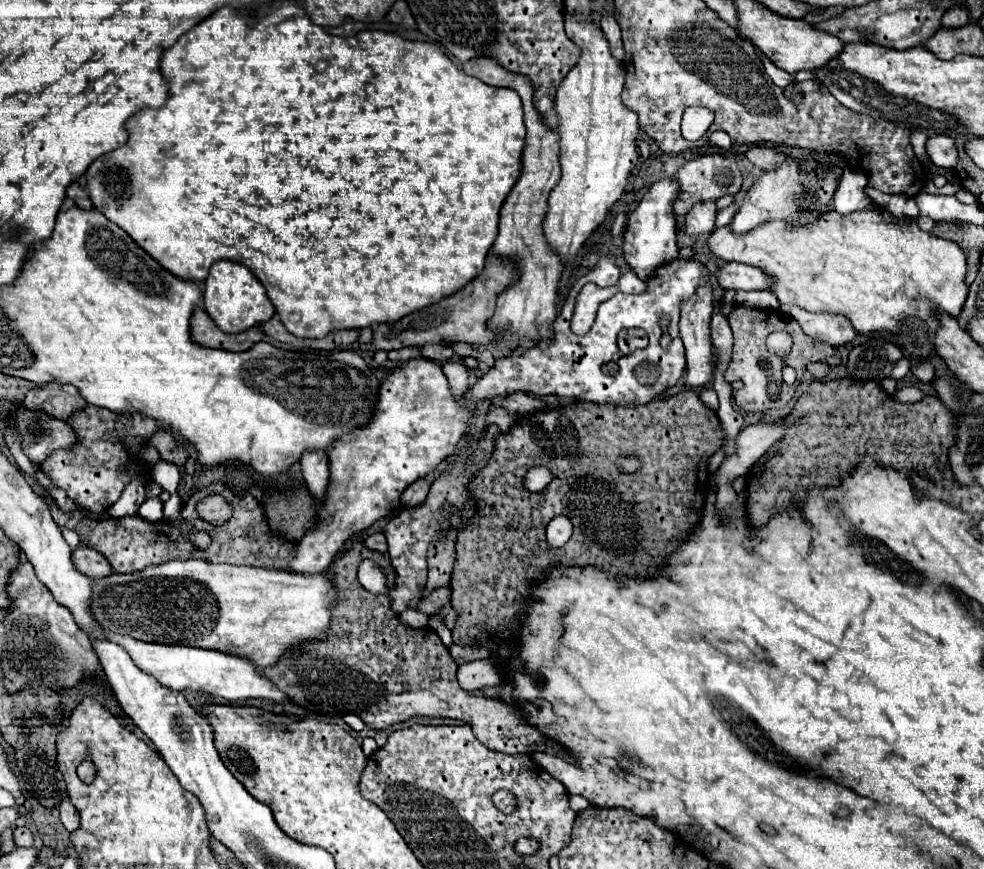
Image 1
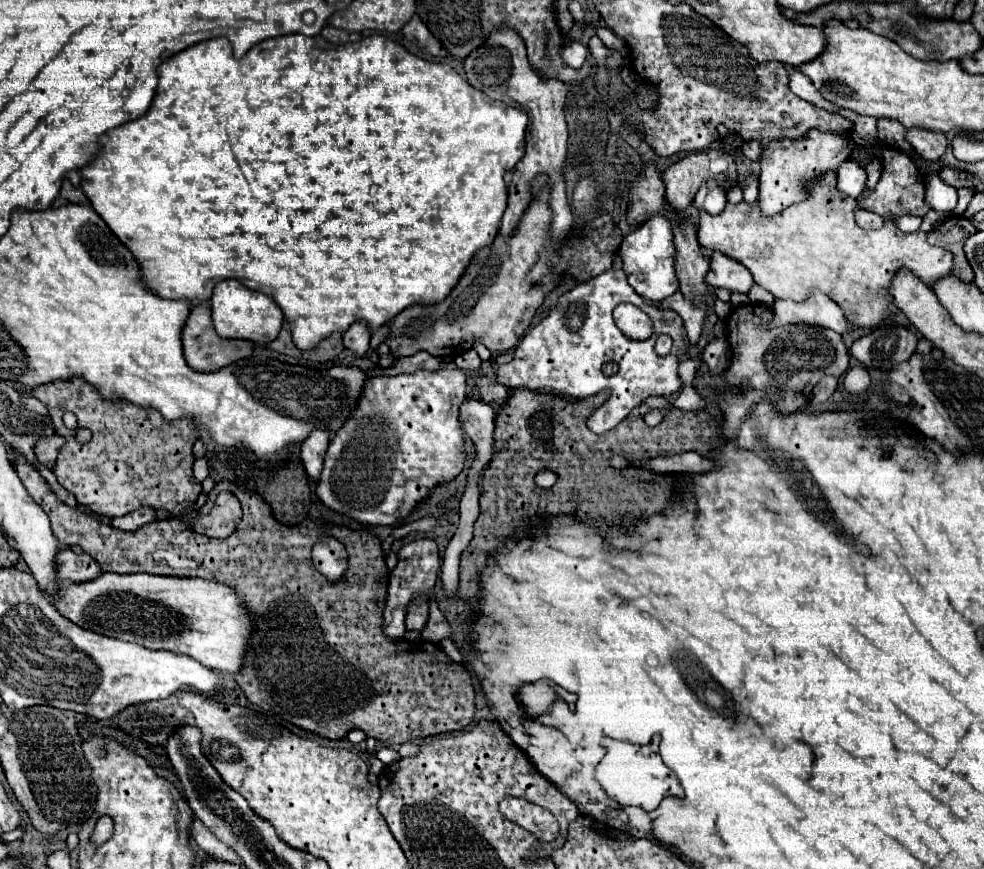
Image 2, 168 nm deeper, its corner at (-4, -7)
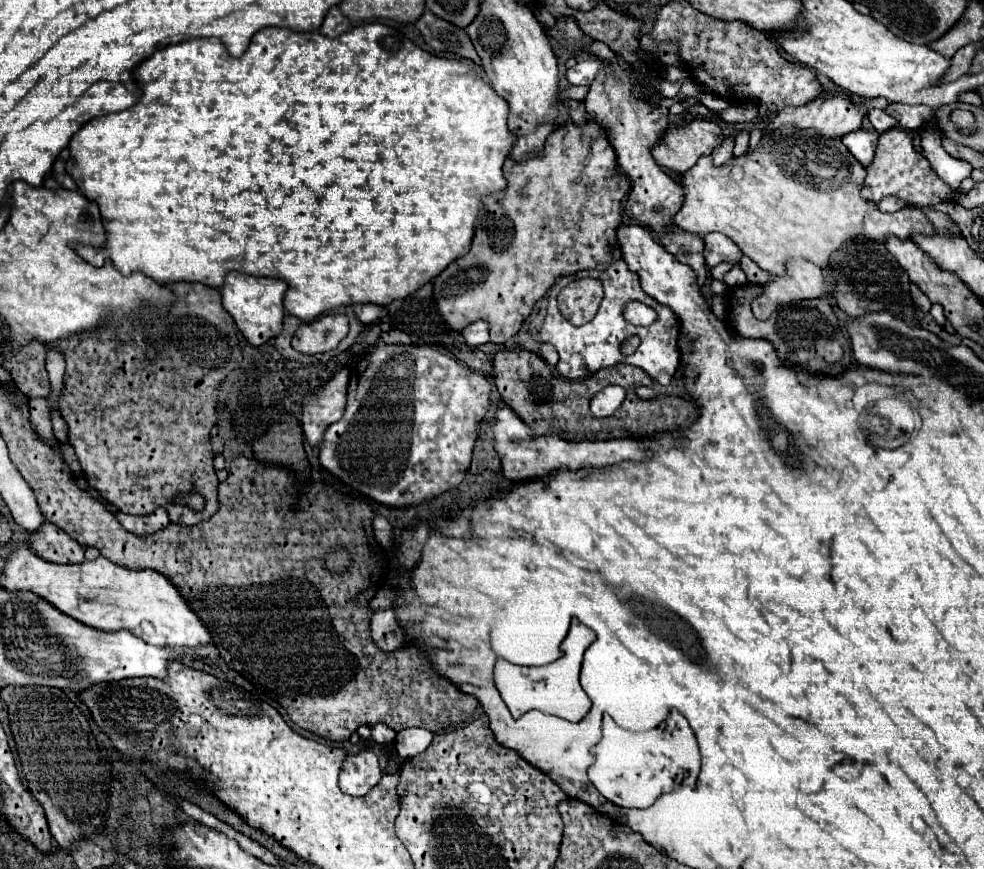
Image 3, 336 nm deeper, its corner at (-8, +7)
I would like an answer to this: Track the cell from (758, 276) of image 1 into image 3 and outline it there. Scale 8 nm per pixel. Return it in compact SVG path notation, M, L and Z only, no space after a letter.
M708 234L704 236L704 258L706 258L706 264L712 268L720 262L730 262L730 264L740 264L742 260L742 250L730 240L726 238L724 234Z

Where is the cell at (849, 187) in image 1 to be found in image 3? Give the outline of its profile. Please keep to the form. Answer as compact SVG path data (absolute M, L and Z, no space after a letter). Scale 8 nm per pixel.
M860 128L858 132L844 136L842 144L852 152L852 156L864 168L868 168L874 160L874 152L876 152L876 144L878 144L878 132L866 132L866 130Z

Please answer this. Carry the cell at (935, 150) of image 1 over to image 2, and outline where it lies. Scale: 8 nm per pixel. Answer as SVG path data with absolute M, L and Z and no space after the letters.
M908 128L906 130L906 142L926 160L940 160L944 154L948 142L942 132L932 132L924 128Z

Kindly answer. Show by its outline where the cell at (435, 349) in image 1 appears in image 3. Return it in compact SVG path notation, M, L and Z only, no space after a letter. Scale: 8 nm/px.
M394 327L390 332L381 334L381 339L384 340L384 342L388 342L388 344L404 344L404 346L410 346L410 344L412 344L412 338L410 338L408 334L404 334L404 332L400 332L400 330Z

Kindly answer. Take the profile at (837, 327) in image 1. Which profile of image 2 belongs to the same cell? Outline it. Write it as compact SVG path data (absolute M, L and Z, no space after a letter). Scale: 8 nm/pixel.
M812 290L804 302L776 300L772 306L774 318L768 328L786 326L786 324L814 324L830 328L838 334L846 332L846 316L842 308L820 290Z

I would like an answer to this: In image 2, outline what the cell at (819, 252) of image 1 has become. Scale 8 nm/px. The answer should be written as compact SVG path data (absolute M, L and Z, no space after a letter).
M824 172L820 180L806 186L808 198L804 202L792 204L776 216L760 216L758 202L726 204L718 216L700 212L698 242L744 264L756 284L772 292L774 298L800 302L808 296L810 288L820 288L844 310L852 324L872 328L890 316L888 306L892 298L888 286L902 266L932 286L934 280L952 272L952 254L930 246L926 232L906 234L890 220L880 230L858 228L854 222L858 204L840 196L834 178L836 172Z

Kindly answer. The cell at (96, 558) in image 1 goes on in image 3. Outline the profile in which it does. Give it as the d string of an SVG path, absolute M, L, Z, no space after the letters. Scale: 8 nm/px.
M50 522L40 526L36 534L28 536L28 542L40 558L46 558L56 564L80 564L86 560L84 546L70 538L70 534L64 534L62 528Z

